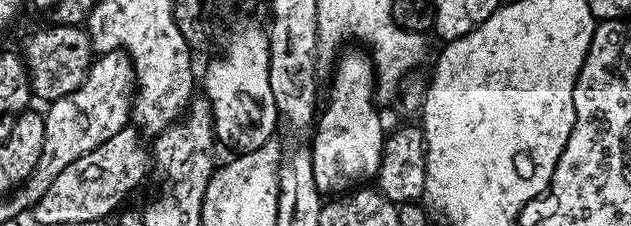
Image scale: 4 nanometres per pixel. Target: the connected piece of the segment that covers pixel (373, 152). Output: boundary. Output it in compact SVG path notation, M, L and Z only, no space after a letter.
M344 50L339 53L334 64L336 73L332 76L332 93L328 96L328 105L325 108L323 105L322 111L315 121L314 129L316 128L316 133L313 134L312 141L310 141L314 186L328 198L347 194L375 181L382 162L386 127L384 128L383 122L380 121L380 112L376 109L377 101L374 99L376 74L367 51L359 51L347 52L347 50Z

